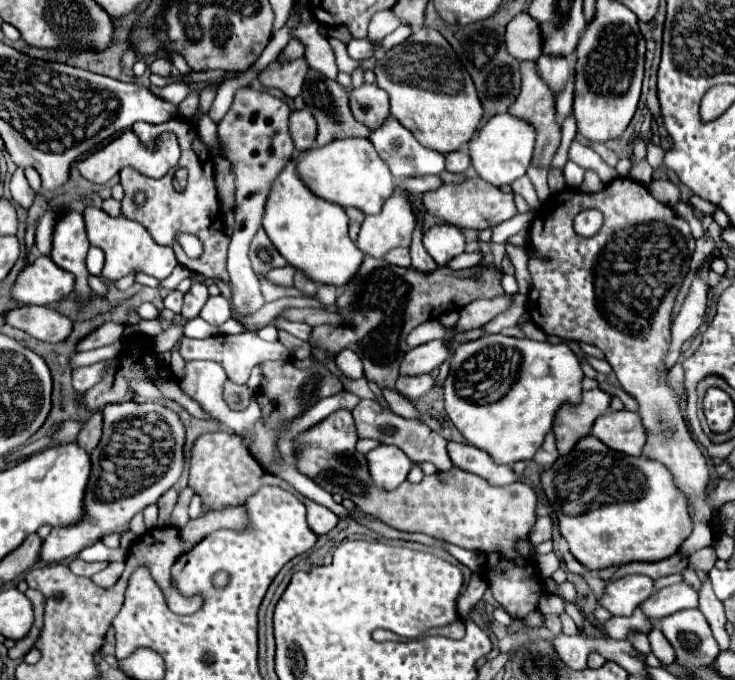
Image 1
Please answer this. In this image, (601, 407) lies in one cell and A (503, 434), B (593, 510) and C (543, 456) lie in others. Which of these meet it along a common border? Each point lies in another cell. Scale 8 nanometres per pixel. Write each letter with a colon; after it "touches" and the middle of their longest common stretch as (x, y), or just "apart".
A: touches (561, 405)
B: touches (574, 444)
C: touches (555, 442)

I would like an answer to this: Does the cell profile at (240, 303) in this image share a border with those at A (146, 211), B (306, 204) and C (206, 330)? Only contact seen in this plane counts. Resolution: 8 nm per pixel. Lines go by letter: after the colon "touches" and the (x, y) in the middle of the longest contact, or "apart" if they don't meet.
A: touches (226, 261)
B: touches (271, 189)
C: apart

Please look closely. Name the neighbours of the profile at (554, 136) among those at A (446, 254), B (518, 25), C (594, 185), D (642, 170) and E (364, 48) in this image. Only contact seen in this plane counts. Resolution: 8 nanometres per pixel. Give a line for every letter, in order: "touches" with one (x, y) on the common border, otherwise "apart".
A: apart
B: touches (528, 60)
C: apart
D: apart
E: apart

